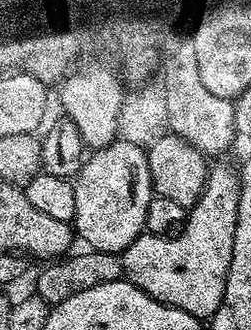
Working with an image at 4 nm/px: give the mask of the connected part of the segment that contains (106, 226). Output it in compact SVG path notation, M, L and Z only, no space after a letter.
M116 138L107 148L84 159L73 183L77 198L73 228L88 249L122 254L135 239L144 235L153 189L147 153L142 147Z

